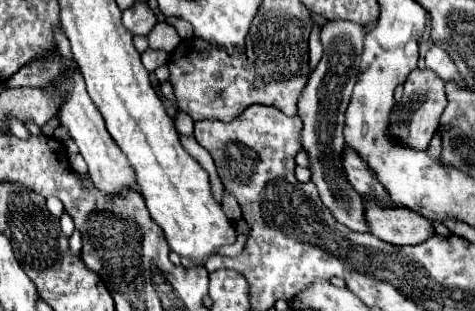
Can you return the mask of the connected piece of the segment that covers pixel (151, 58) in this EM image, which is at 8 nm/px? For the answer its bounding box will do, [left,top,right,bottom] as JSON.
[142,49,170,73]

